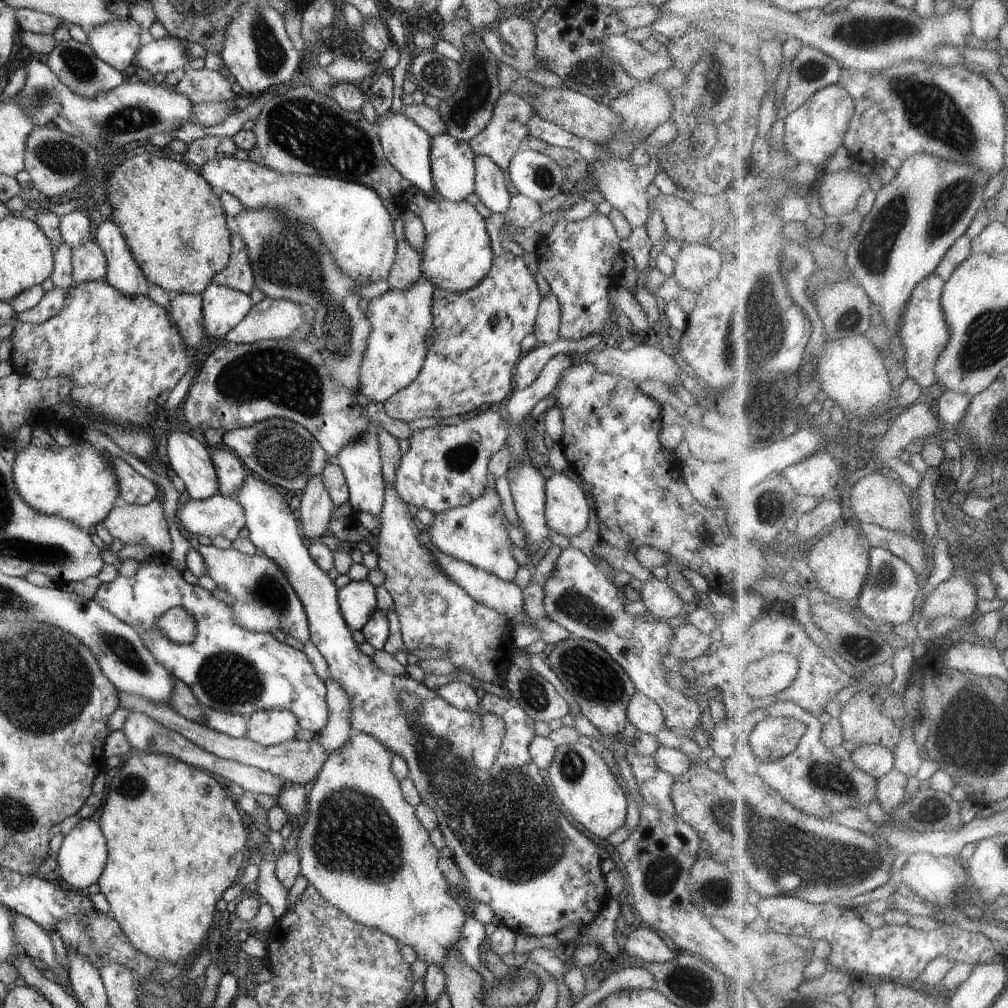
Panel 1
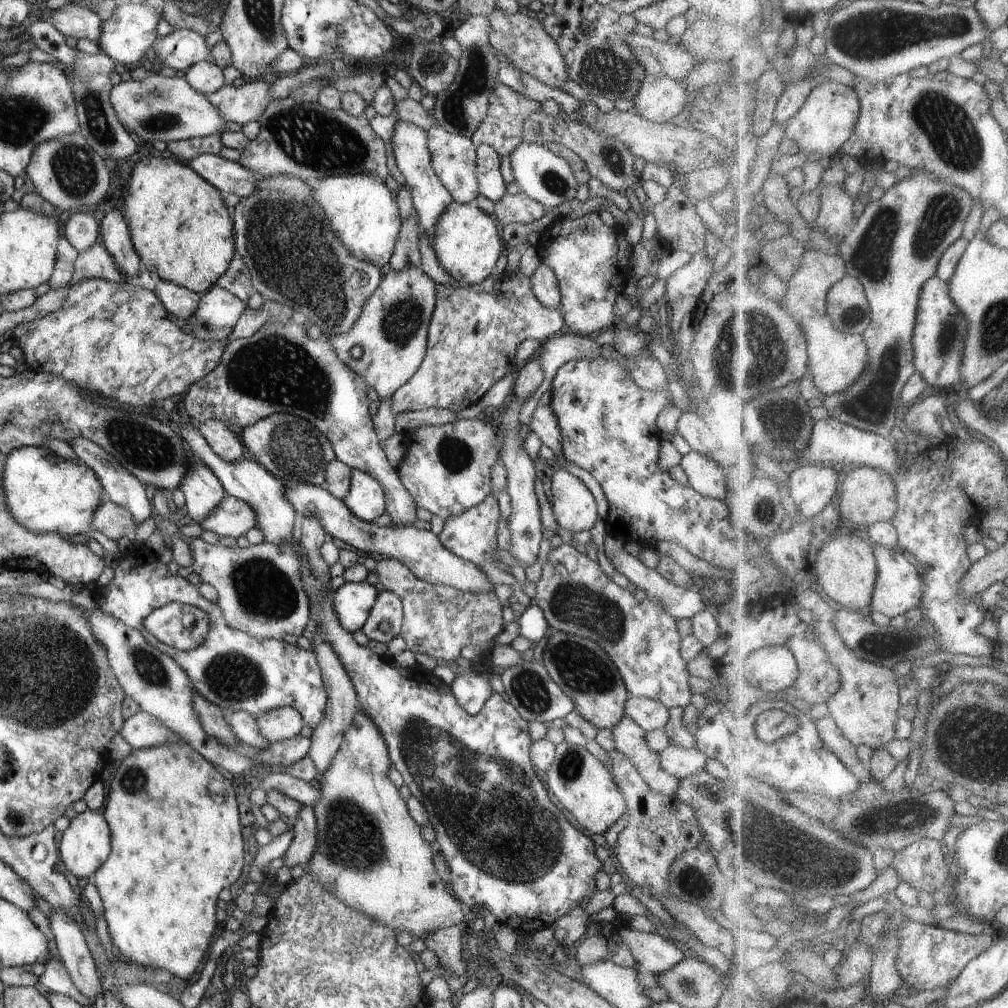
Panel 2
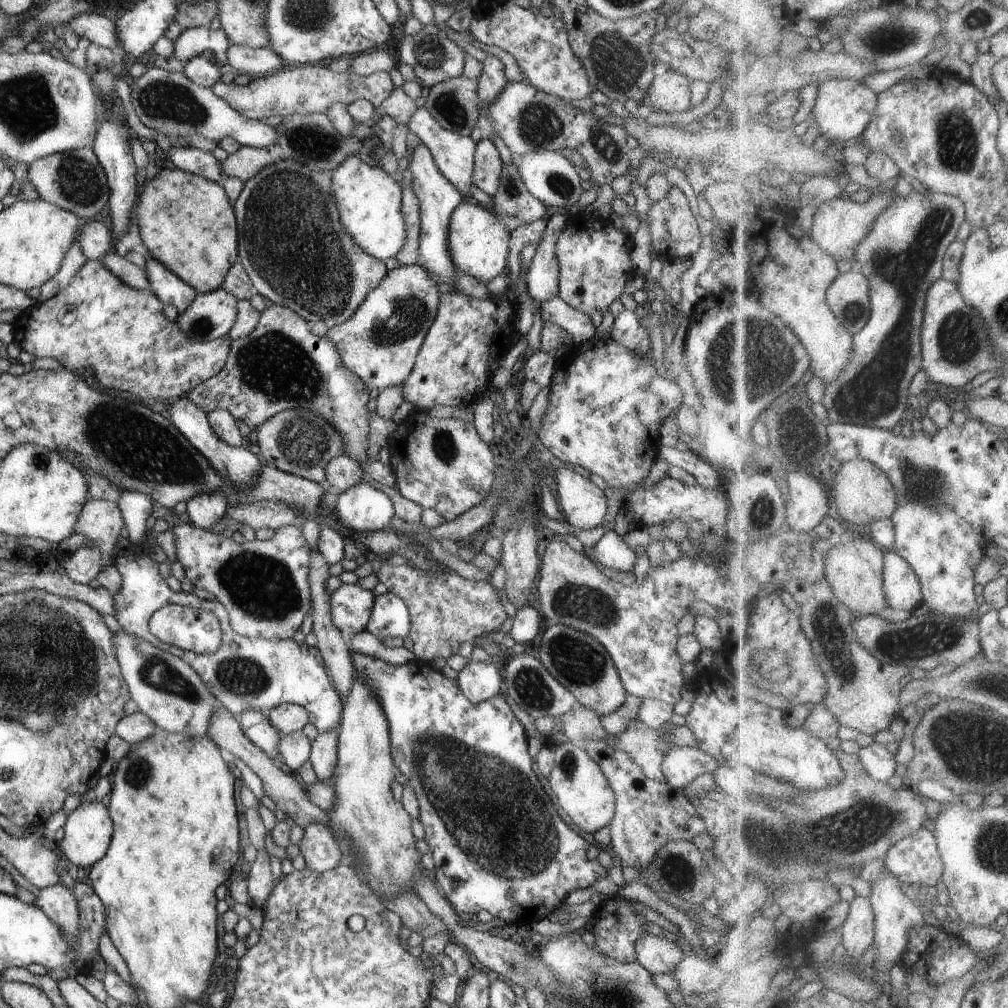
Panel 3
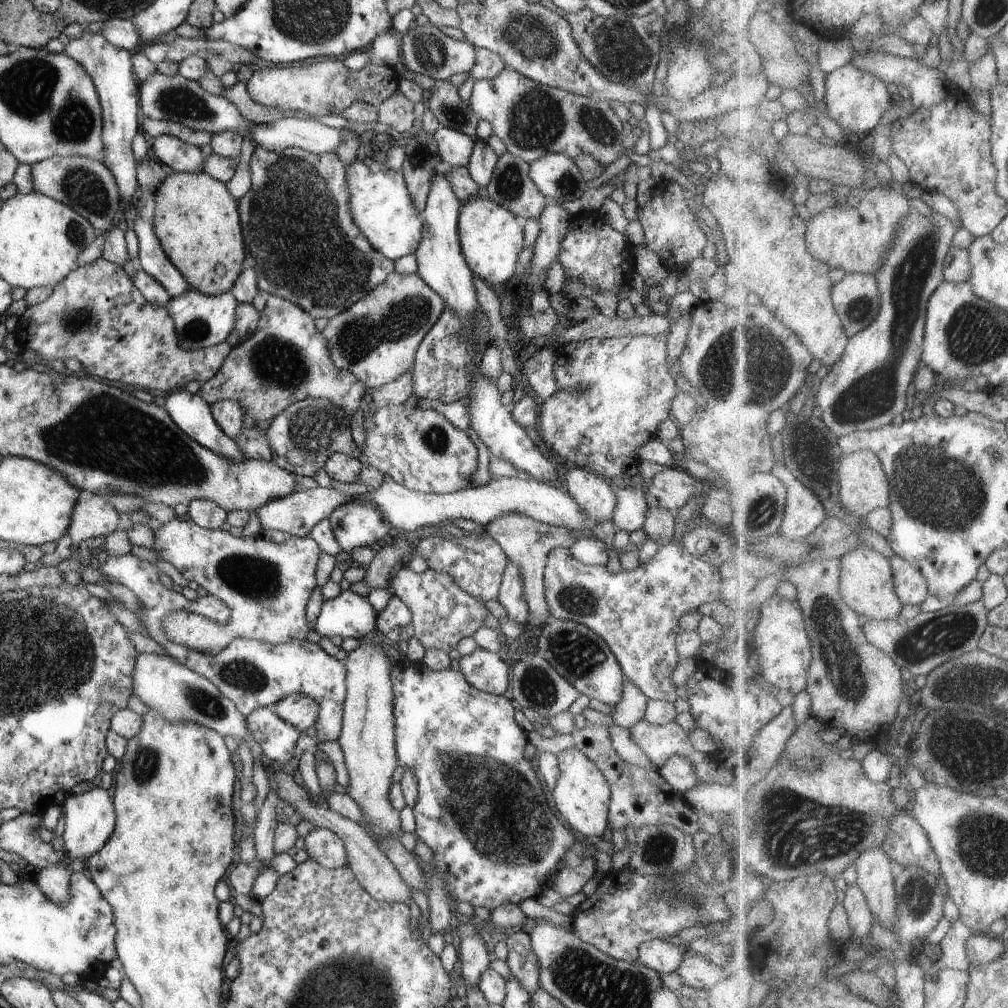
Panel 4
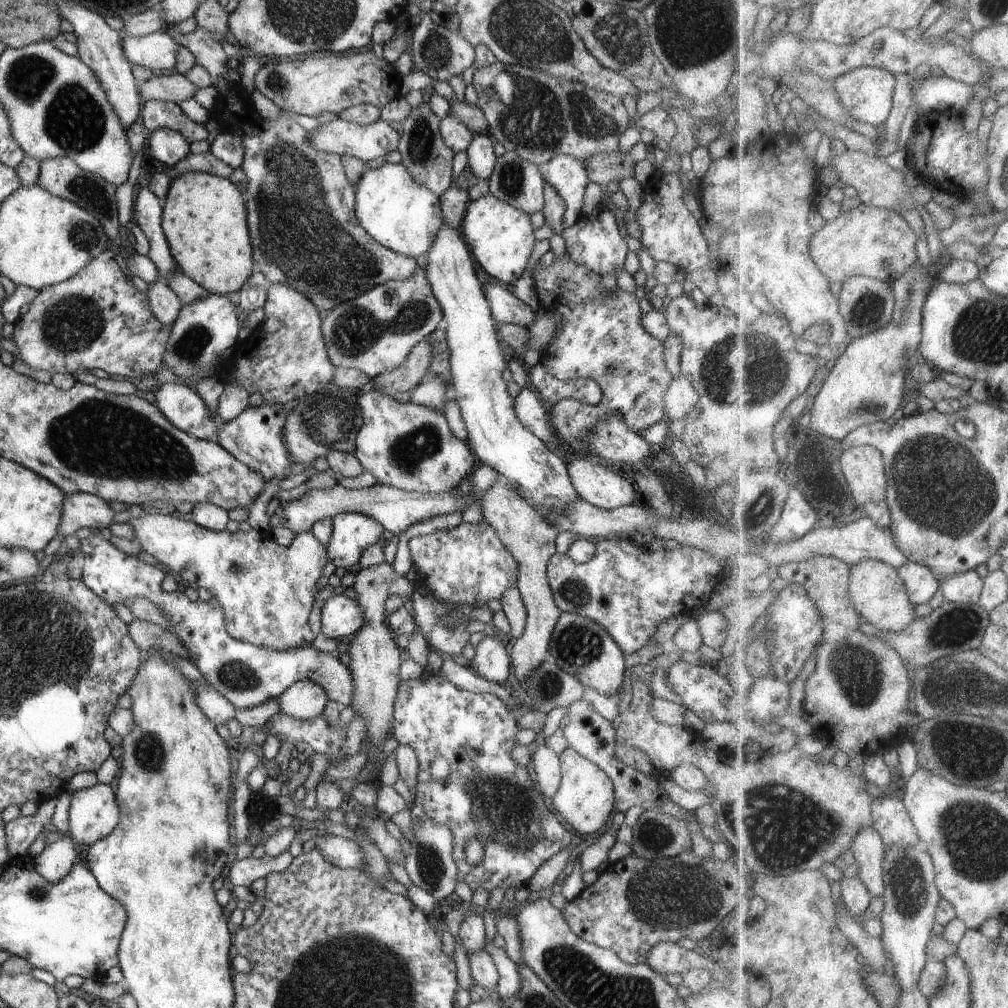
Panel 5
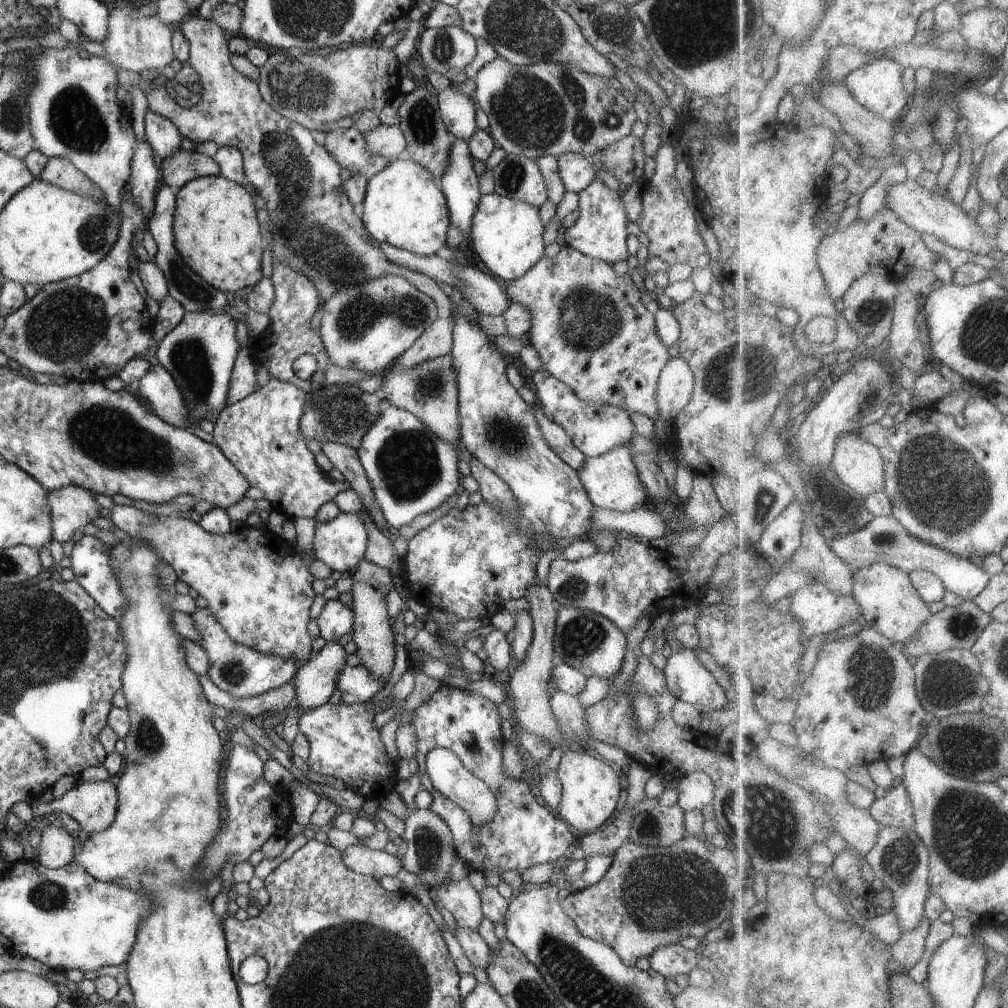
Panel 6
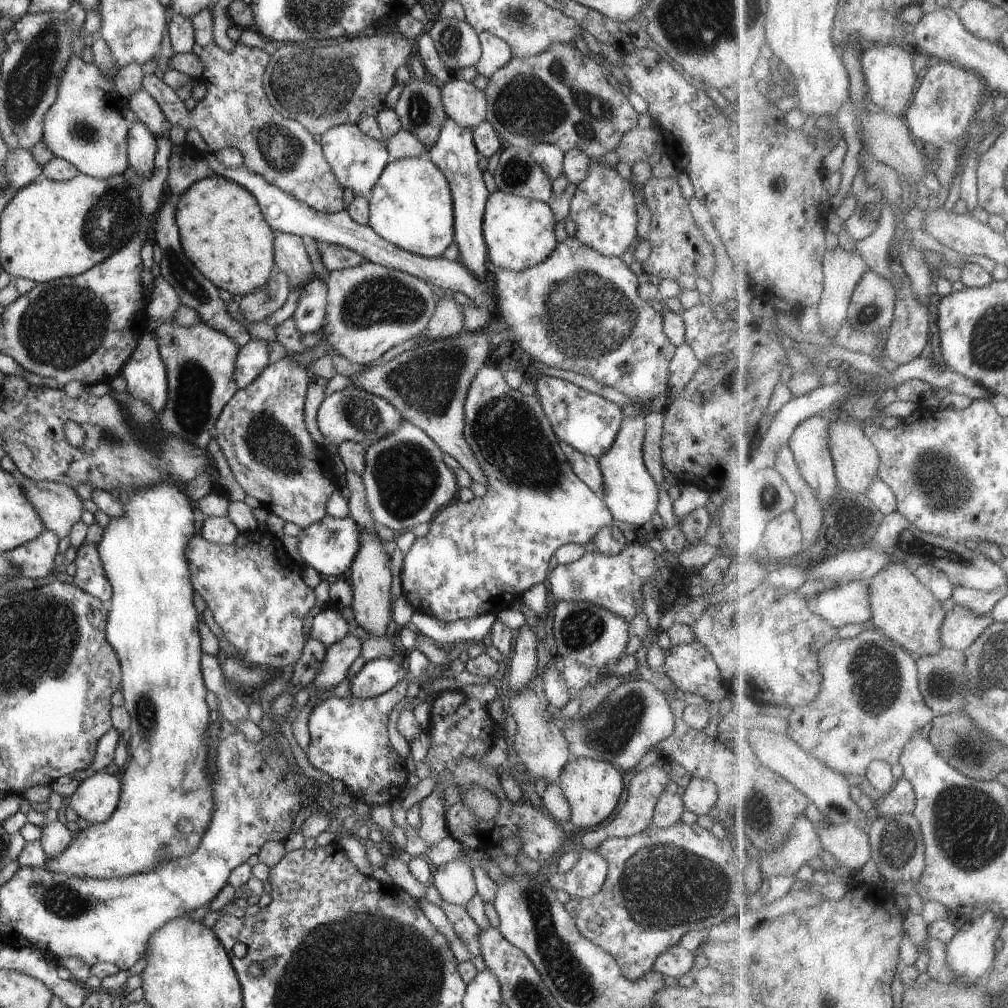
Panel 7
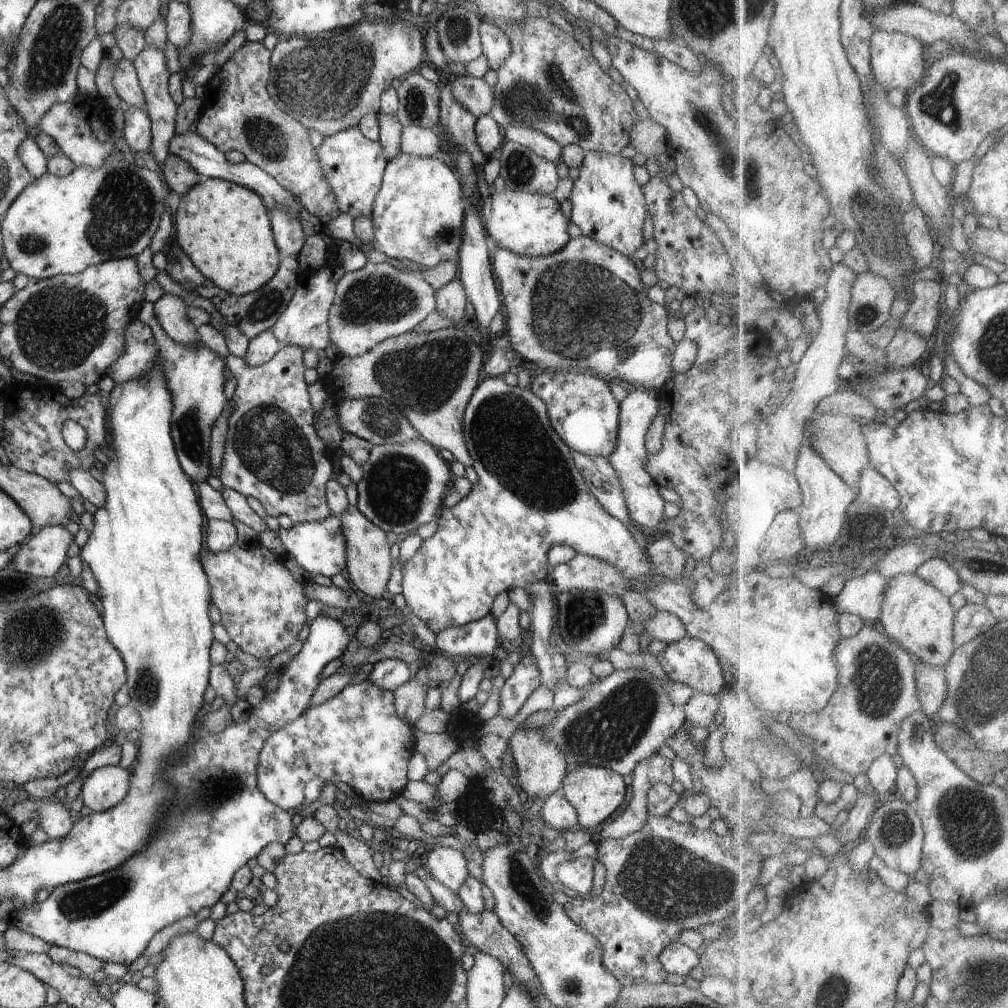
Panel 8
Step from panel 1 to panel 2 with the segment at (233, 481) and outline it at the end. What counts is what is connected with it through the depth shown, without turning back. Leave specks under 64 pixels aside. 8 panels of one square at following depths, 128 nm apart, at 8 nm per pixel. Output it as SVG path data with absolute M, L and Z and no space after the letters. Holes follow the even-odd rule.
M208 420L198 427L208 446L226 462L238 462L246 456L241 437L230 430L230 425L219 420Z

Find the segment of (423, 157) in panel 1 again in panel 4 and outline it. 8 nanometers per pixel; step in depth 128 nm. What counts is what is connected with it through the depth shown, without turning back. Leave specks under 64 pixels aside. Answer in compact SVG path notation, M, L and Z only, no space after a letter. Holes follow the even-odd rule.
M444 169L436 170L434 182L428 190L427 203L422 211L424 230L422 230L422 240L415 252L417 270L420 278L444 299L445 306L448 306L464 324L462 332L460 332L462 338L466 336L464 342L470 344L472 348L476 348L476 344L480 340L476 324L478 324L481 304L478 302L476 288L474 288L474 274L472 274L470 266L466 264L466 258L462 254L460 240L458 240L458 216L463 202L456 197L444 173Z

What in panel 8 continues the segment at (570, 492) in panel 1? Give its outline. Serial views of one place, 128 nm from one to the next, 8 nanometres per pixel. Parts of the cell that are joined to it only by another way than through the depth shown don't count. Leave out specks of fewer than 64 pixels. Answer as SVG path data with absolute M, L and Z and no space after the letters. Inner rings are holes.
M629 388L629 393L619 403L620 422L617 434L616 448L608 456L612 468L618 472L620 486L624 492L626 510L632 524L640 524L642 528L655 528L666 516L664 514L665 500L660 494L660 487L652 480L652 476L646 472L646 458L648 452L645 447L645 436L650 428L652 419L660 412L658 409L657 393L646 389Z

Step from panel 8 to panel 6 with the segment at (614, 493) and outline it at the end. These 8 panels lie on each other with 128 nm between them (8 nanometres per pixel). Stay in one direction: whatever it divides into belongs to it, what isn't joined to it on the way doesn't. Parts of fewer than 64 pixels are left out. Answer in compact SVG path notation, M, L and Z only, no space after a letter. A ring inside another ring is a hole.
M533 404L534 416L536 416L536 422L540 426L540 432L542 432L542 438L546 440L546 444L552 448L552 452L555 452L560 460L563 460L568 466L571 466L577 473L584 468L586 464L587 456L584 456L576 446L574 446L572 439L564 429L555 422L552 422L543 411L540 410L538 404Z

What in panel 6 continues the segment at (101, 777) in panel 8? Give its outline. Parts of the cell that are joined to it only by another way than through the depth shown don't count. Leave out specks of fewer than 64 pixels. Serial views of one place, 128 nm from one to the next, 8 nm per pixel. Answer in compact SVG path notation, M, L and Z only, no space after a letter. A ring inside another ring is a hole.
M80 779L77 785L66 792L62 798L51 800L49 803L34 800L31 804L36 819L43 822L52 820L54 815L60 815L62 812L70 814L81 827L82 836L87 836L92 834L92 832L106 830L116 818L117 806L118 797L116 785L107 780L90 782Z

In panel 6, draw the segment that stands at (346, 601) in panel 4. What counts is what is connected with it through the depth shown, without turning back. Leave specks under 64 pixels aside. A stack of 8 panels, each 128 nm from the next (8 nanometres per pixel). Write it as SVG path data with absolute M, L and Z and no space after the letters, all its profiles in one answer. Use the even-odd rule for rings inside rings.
M340 598L330 599L317 617L316 624L325 643L337 642L344 634L353 631L354 614Z

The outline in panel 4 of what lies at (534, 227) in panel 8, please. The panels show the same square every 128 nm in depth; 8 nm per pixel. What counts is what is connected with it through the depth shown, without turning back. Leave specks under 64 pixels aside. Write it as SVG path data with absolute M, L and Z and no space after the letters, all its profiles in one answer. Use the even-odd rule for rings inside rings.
M474 196L463 202L458 216L458 240L466 264L474 276L488 284L506 284L516 274L518 256L524 249L524 221L490 199Z

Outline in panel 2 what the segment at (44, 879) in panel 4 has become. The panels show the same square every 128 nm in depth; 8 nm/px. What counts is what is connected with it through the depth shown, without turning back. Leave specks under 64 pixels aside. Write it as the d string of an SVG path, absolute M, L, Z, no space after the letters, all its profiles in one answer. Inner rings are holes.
M53 908L49 923L54 934L56 950L68 971L68 976L94 1005L97 997L103 996L104 990L80 926L60 908Z

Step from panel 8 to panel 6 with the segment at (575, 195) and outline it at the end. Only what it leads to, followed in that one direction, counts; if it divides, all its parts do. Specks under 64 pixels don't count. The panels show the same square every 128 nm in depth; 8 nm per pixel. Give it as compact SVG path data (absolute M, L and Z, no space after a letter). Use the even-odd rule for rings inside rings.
M602 180L592 182L579 194L580 216L574 225L568 227L564 232L566 246L594 258L606 264L616 264L616 262L624 262L628 260L629 252L626 246L626 238L628 232L628 216L624 210L624 204L620 199L621 195L616 190L610 188L603 183Z

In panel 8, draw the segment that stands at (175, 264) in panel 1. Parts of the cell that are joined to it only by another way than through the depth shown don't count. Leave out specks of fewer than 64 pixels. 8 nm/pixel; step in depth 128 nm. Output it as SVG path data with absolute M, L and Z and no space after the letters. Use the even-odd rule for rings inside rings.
M205 179L181 196L172 228L176 242L200 272L230 295L247 295L276 274L281 260L271 217L252 189L227 180Z

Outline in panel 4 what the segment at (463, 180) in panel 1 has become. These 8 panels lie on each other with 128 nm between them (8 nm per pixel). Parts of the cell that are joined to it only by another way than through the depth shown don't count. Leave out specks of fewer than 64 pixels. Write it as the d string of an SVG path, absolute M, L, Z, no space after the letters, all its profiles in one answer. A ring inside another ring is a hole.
M439 126L434 135L438 154L444 167L467 166L475 139L458 130Z

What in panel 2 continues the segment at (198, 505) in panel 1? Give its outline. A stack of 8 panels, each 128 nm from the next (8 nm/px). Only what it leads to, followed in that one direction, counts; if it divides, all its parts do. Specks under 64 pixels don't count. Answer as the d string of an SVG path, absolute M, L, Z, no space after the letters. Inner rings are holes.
M227 495L210 516L204 520L196 520L202 530L214 532L220 538L230 536L238 538L245 536L250 528L256 527L258 516L256 512L242 500Z

